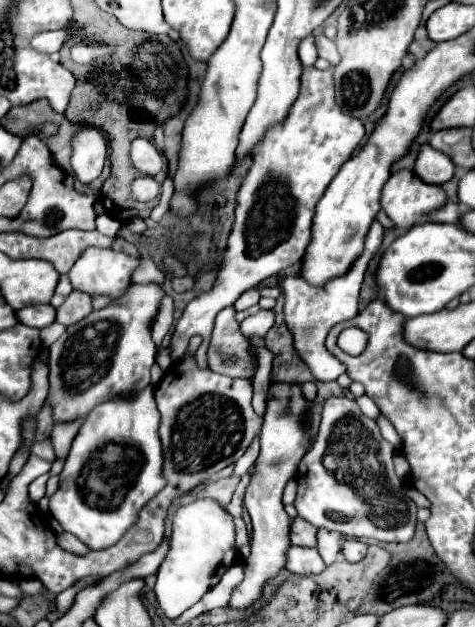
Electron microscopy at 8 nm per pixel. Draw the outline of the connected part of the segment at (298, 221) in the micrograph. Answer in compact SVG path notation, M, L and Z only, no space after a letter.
M304 70L300 96L288 118L284 124L268 130L262 146L254 150L252 168L238 192L236 222L228 238L226 260L218 270L214 288L194 298L178 320L170 344L172 360L184 356L188 340L194 334L212 334L216 314L232 306L242 292L302 260L310 242L314 208L334 174L354 154L362 138L362 122L346 116L336 106L332 70Z

